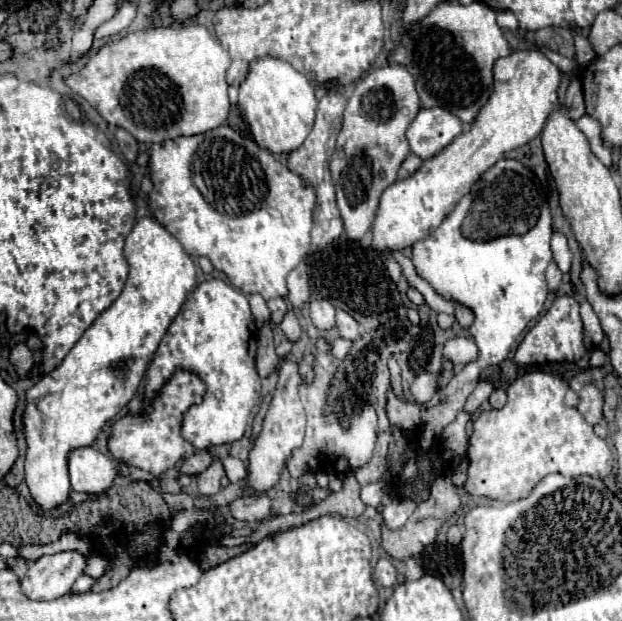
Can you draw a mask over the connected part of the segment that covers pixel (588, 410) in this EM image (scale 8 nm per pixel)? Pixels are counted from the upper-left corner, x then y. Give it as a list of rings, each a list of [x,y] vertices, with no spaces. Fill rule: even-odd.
[[[586,385],[580,391],[578,411],[586,417],[586,421],[590,425],[596,425],[596,423],[602,423],[602,419],[604,419],[602,407],[604,407],[604,395],[602,395],[602,391],[598,387],[594,387],[594,385]]]

